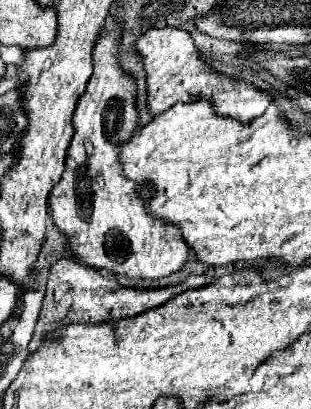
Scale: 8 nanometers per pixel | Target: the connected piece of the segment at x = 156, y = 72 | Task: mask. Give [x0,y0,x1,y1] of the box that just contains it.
[138,28,272,122]

